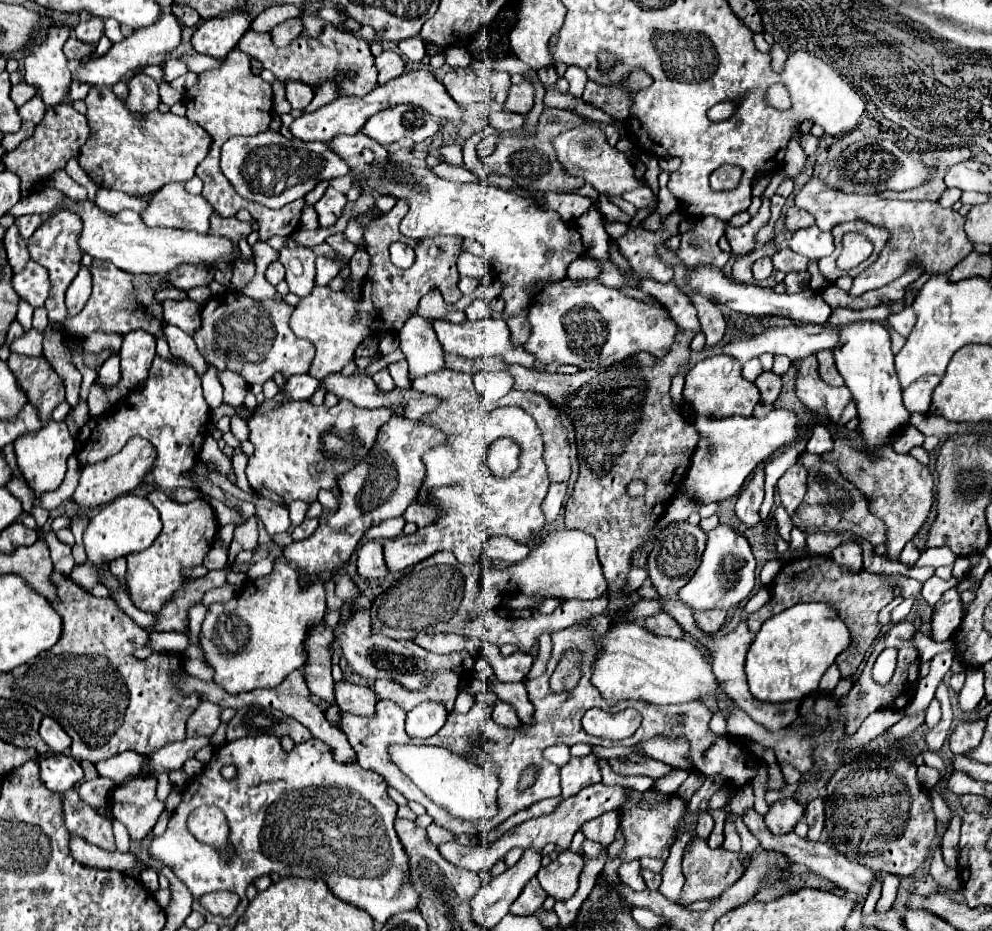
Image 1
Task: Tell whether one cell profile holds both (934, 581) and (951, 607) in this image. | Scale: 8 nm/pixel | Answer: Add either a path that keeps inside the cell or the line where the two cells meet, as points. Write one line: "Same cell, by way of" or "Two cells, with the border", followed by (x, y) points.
Two cells, with the border (932, 607), (943, 597), (943, 594), (947, 592), (948, 589), (951, 589), (952, 587), (956, 586)

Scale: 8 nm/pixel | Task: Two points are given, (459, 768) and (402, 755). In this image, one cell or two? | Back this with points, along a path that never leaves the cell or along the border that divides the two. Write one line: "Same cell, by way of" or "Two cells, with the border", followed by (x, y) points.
Same cell, by way of (431, 771)

